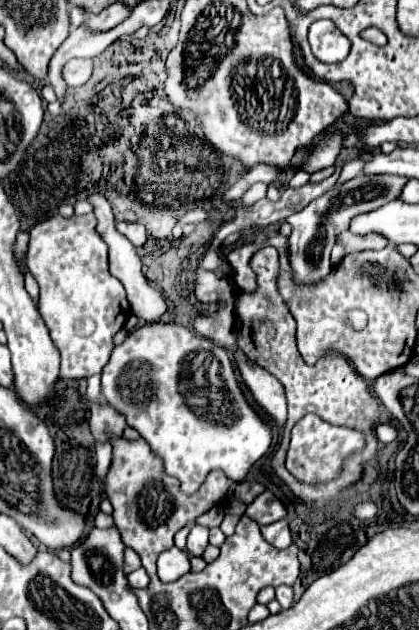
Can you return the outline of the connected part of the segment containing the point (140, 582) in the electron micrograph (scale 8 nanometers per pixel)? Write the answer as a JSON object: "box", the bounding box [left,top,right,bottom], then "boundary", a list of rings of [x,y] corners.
{"box":[128,568,150,588],"boundary":[[[138,568],[138,570],[134,570],[134,572],[128,574],[128,582],[130,582],[132,588],[146,588],[148,582],[150,582],[150,578],[148,578],[148,574],[146,574],[144,568]]]}

